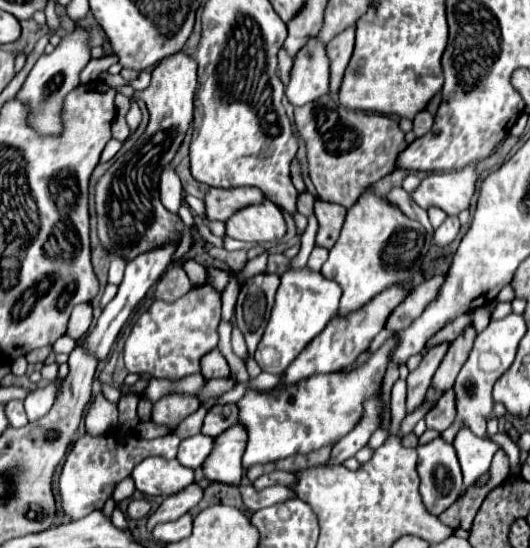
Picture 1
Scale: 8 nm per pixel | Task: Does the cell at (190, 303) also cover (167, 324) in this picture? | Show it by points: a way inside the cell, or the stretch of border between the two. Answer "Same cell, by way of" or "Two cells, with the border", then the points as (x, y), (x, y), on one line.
Same cell, by way of (178, 314)

